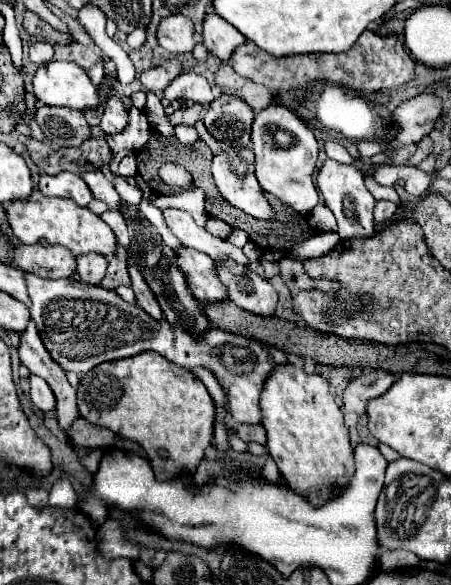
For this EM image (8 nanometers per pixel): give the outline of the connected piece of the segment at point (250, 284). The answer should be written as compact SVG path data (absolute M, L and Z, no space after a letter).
M231 257L215 261L215 273L227 289L229 299L255 315L273 315L277 305L277 293L267 283L245 265L239 265Z

